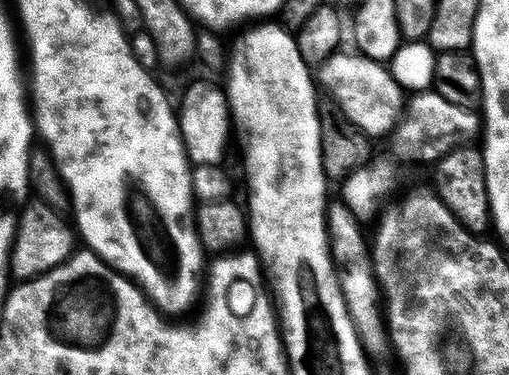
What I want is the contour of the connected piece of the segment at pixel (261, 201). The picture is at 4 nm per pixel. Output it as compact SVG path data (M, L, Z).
M262 23L257 27L247 28L245 30L247 33L244 34L235 45L232 45L228 53L228 74L230 73L230 82L225 82L224 85L226 96L230 99L232 125L236 130L237 136L238 133L242 136L242 149L246 152L246 181L250 184L250 209L248 205L248 220L250 223L249 236L252 238L252 241L254 237L255 247L253 246L253 248L257 251L259 256L263 255L263 253L274 253L274 243L276 243L280 255L282 255L282 253L308 255L312 267L316 269L316 273L318 273L318 277L320 277L322 299L326 302L326 307L330 310L330 313L334 313L334 320L328 325L338 325L337 333L346 333L346 337L342 337L342 341L350 341L350 349L354 349L354 334L359 331L350 318L351 309L344 299L344 291L338 282L338 271L330 248L330 231L327 228L327 214L332 204L332 198L330 198L331 182L326 176L326 168L324 167L324 159L322 158L322 113L320 112L320 108L318 109L318 93L320 94L320 89L316 84L315 74L314 77L310 74L313 73L311 66L306 65L304 63L304 55L300 55L297 36L281 24L270 24L274 23Z

